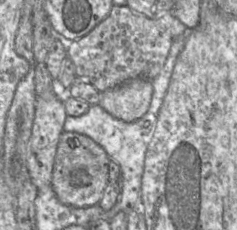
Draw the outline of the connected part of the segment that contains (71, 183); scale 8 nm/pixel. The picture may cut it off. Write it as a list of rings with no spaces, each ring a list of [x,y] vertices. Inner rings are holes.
[[[63,132],[58,142],[51,180],[58,200],[62,204],[77,208],[98,205],[109,184],[109,162],[106,151],[90,137]]]

